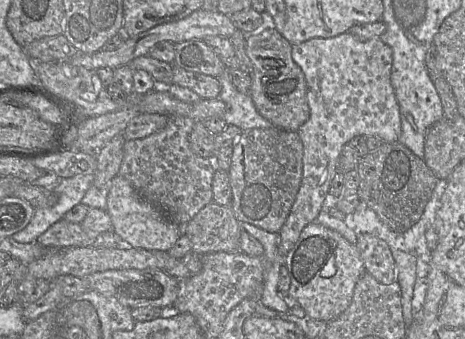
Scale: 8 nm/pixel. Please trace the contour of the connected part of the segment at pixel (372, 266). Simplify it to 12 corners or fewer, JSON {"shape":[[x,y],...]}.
{"shape":[[358,234],[365,271],[383,284],[396,280],[390,246]]}

